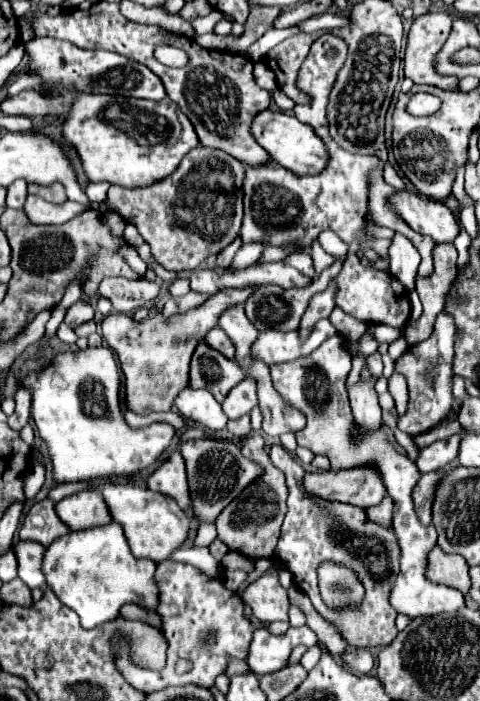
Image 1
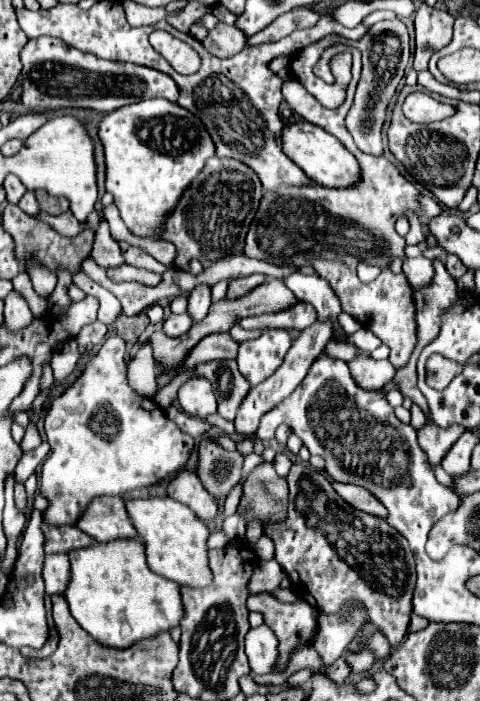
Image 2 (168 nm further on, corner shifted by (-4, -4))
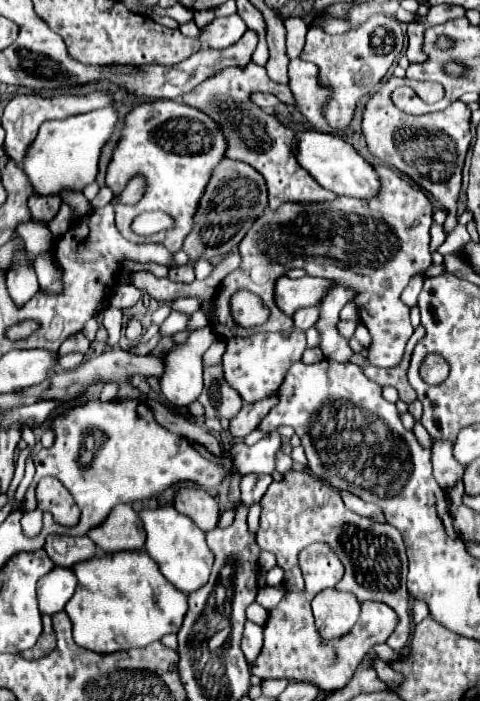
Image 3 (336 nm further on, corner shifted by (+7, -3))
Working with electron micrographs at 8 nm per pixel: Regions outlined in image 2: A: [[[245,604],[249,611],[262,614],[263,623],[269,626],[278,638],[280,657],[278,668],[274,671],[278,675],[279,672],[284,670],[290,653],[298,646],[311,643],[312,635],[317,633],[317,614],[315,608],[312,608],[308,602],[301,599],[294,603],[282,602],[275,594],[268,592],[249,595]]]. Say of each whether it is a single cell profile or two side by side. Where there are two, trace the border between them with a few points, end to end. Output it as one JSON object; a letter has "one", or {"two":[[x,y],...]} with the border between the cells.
{"A":"one"}

